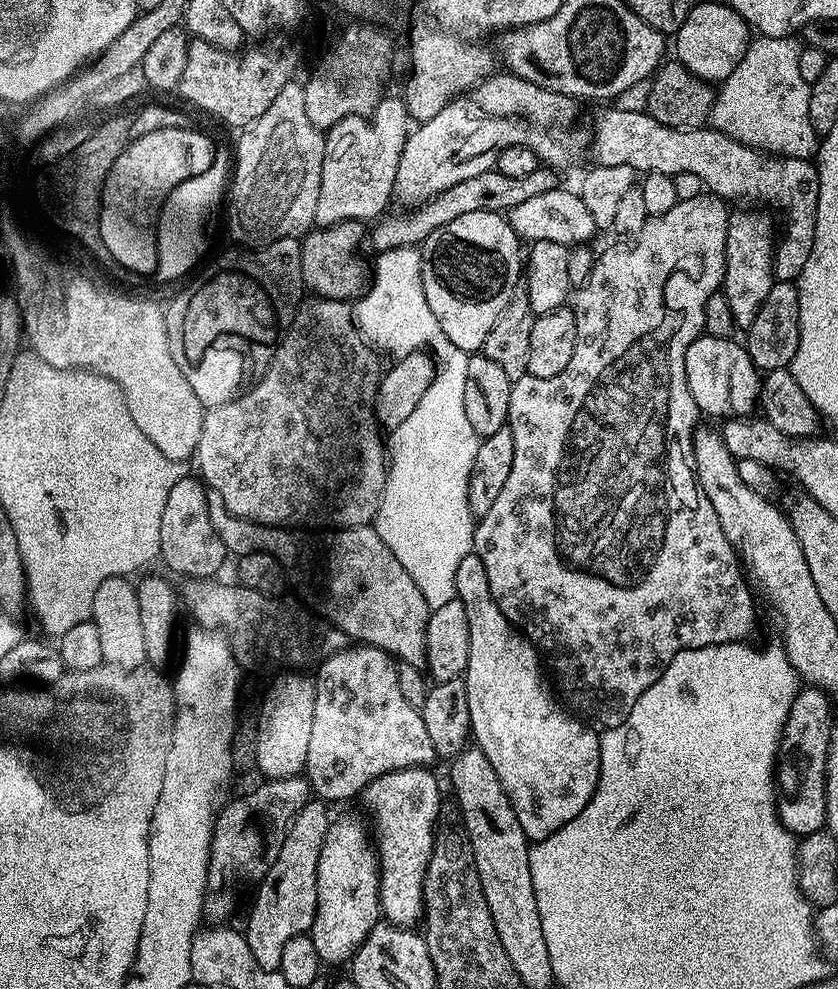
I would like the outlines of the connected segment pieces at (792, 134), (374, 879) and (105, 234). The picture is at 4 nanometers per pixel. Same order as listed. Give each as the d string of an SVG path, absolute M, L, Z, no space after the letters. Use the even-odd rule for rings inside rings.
M793 35L755 37L749 43L742 61L734 68L734 73L728 75L719 85L709 116L709 125L736 141L763 151L776 152L772 154L778 156L813 159L819 151L820 134L810 122L811 85L799 73L798 58L803 47L803 43Z
M356 816L337 817L328 828L326 841L318 858L318 906L315 920L308 935L314 942L321 963L349 963L352 956L369 936L370 930L379 923L380 910L380 868L379 853L375 848L369 827Z
M190 126L162 128L160 130L150 130L150 134L142 134L141 136L129 139L124 147L116 154L116 161L114 166L108 172L108 179L104 182L104 195L102 197L102 207L100 210L100 237L104 243L103 251L109 252L122 267L128 272L137 272L140 276L152 276L156 271L156 259L160 256L160 250L156 246L156 238L158 235L158 221L162 211L162 201L179 186L183 180L188 180L192 176L202 174L206 170L210 170L210 166L214 162L216 153L218 151L217 145L212 145L212 140L204 132L199 132L196 128Z

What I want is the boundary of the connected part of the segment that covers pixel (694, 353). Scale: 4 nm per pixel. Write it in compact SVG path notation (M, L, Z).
M701 334L686 350L686 382L694 402L705 417L721 418L752 416L761 403L762 373L754 366L747 347L735 339L714 338Z

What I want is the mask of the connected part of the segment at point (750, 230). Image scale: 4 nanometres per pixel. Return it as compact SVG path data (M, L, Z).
M733 211L729 215L722 291L737 329L746 330L754 318L758 318L758 310L762 310L762 302L766 302L766 294L770 294L774 283L772 259L775 253L772 220L766 213Z

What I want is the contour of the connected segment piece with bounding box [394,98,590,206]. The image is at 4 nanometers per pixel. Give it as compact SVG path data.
M468 98L451 100L445 108L438 110L438 114L434 114L434 118L417 123L409 131L402 158L398 162L398 174L394 178L395 199L401 200L404 206L424 204L465 178L475 178L477 174L493 171L498 154L509 146L519 144L534 150L541 165L565 170L590 152L589 129L576 127L553 130L548 126L529 124L523 118L490 116Z

